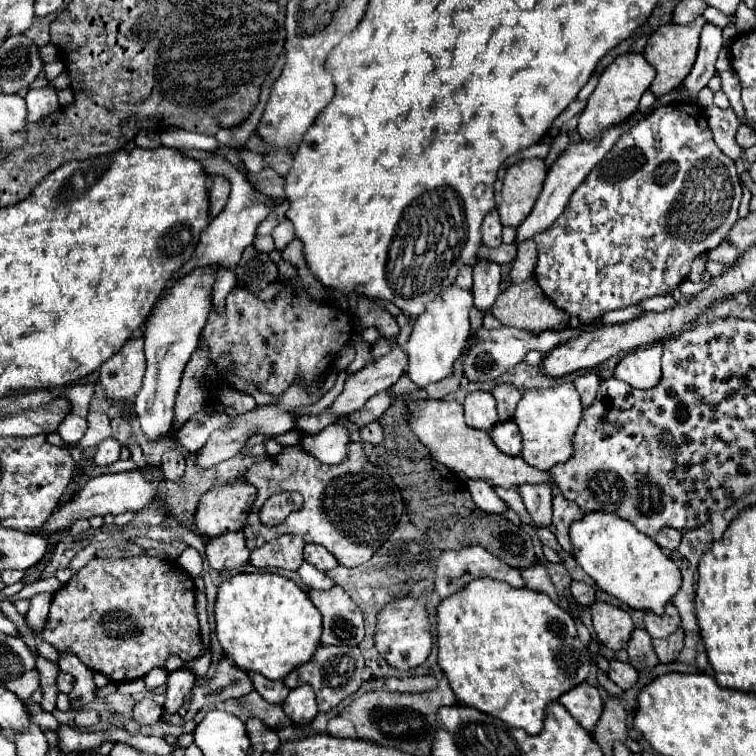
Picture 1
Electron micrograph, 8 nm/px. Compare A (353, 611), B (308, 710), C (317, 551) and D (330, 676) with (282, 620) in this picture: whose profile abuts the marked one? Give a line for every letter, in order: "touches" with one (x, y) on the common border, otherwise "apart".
A: touches (319, 613)
B: touches (286, 697)
C: apart
D: touches (298, 667)

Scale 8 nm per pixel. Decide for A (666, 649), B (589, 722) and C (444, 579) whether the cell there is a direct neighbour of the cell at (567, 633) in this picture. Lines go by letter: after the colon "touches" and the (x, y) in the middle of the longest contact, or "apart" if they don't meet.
A: apart
B: touches (571, 689)
C: touches (486, 578)

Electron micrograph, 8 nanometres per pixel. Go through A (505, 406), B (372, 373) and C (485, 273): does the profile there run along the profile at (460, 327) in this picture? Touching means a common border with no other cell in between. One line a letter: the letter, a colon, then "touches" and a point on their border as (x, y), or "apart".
A: apart
B: touches (407, 357)
C: touches (473, 297)

